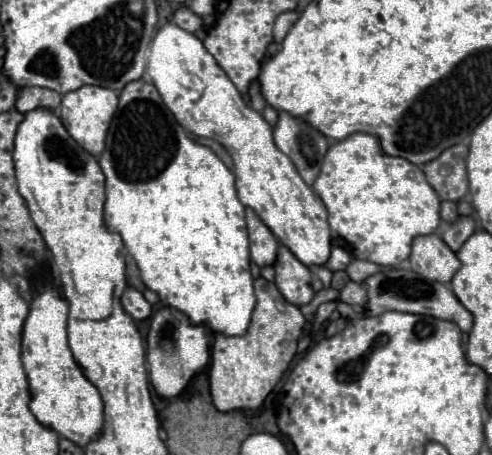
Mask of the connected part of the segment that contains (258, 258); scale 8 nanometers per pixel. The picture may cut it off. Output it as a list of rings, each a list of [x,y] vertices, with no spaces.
[[[247,209],[247,231],[249,231],[249,247],[253,263],[257,263],[259,267],[273,265],[279,243],[251,209]]]

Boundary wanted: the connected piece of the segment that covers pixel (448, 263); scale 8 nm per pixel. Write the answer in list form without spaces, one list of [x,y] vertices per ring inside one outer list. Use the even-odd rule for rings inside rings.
[[[423,235],[413,241],[409,265],[417,275],[439,283],[449,283],[461,267],[457,255],[437,235]]]

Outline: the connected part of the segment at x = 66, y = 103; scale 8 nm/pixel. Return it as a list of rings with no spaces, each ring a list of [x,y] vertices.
[[[85,85],[77,91],[63,95],[63,101],[59,107],[59,119],[67,127],[69,135],[91,155],[101,155],[105,149],[105,135],[117,111],[117,99],[119,97],[115,91],[107,87],[95,87],[95,85]]]

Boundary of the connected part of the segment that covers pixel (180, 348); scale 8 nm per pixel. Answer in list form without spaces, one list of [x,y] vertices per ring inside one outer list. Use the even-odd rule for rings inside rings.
[[[169,307],[157,311],[151,317],[149,333],[147,333],[147,365],[149,379],[159,397],[173,399],[181,395],[187,383],[201,373],[209,363],[209,345],[211,345],[211,329],[207,325],[191,325],[181,313],[175,315]]]

